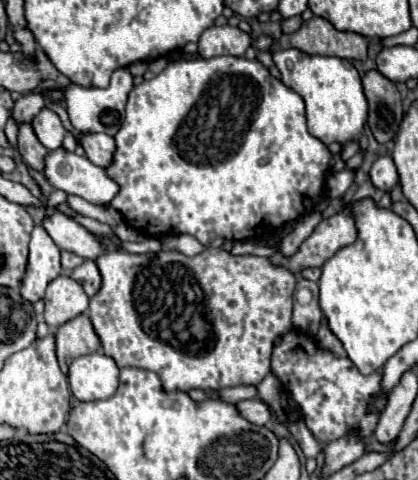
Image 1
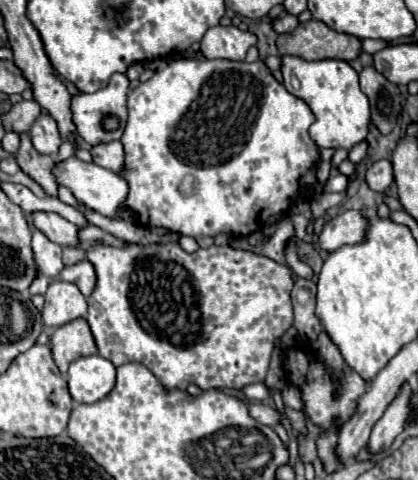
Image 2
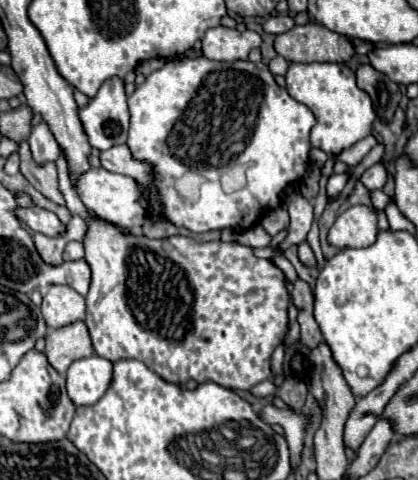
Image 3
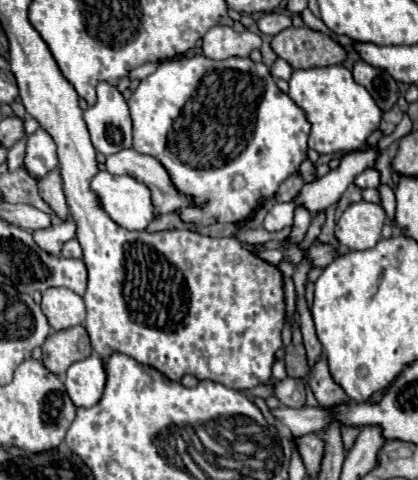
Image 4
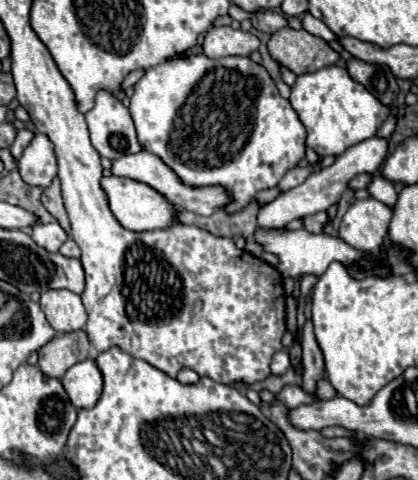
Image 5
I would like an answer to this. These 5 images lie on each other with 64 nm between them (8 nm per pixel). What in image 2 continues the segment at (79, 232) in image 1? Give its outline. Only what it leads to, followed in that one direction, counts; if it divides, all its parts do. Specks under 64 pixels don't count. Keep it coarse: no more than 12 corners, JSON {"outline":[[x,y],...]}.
{"outline":[[32,212],[34,228],[78,246],[76,226],[54,212]]}

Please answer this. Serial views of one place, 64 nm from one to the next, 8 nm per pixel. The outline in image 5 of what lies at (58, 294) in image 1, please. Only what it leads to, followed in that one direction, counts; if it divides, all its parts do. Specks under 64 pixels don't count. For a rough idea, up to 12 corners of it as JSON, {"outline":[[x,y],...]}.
{"outline":[[46,290],[40,308],[58,334],[82,330],[84,304],[70,290]]}

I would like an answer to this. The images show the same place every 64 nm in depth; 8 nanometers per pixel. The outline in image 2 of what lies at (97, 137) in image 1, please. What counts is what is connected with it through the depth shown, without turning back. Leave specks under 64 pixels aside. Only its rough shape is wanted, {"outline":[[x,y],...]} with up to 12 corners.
{"outline":[[120,142],[92,148],[94,162],[112,172],[124,172]]}

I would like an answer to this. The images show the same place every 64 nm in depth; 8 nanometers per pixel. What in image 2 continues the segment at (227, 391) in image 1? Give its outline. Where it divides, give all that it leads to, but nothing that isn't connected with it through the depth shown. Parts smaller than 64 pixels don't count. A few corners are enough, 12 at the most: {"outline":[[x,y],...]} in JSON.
{"outline":[[264,382],[242,388],[250,400],[266,400],[270,388]]}

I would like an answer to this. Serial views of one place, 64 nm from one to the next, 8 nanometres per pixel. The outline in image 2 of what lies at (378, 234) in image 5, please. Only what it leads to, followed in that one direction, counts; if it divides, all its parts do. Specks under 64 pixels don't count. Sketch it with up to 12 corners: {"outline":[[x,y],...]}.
{"outline":[[346,210],[324,226],[318,246],[360,244],[368,218]]}

